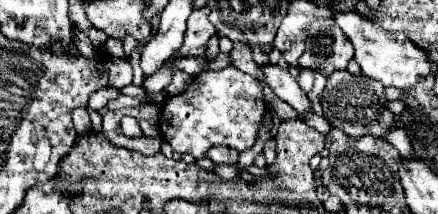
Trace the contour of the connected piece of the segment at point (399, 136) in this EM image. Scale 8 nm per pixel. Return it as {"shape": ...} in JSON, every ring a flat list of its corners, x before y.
{"shape":[[396,128,384,136,384,140,398,149,404,157,413,158,414,149,404,128]]}

